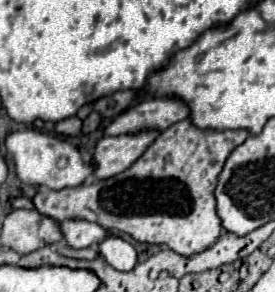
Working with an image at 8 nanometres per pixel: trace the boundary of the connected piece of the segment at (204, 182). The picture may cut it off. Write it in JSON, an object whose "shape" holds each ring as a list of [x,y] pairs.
{"shape":[[[190,118],[164,130],[148,150],[124,172],[96,180],[88,186],[64,190],[40,190],[34,198],[44,216],[64,220],[88,220],[108,230],[130,234],[138,242],[168,244],[180,256],[194,256],[212,248],[224,234],[216,214],[214,188],[230,152],[248,138],[246,130],[200,130]]]}

